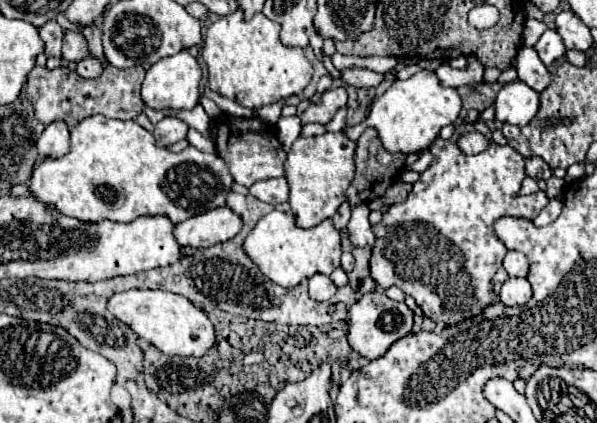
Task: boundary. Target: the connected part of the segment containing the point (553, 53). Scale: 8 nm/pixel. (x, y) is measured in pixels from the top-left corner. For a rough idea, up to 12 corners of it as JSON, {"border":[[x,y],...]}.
{"border":[[555,30],[535,44],[545,66],[563,58],[567,48]]}

